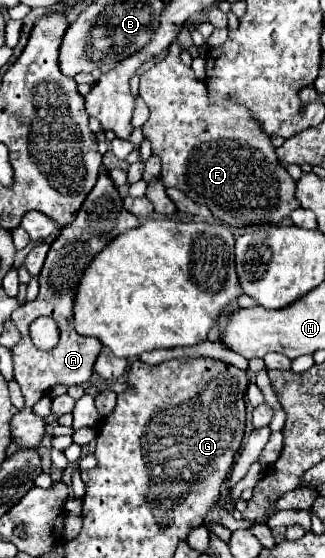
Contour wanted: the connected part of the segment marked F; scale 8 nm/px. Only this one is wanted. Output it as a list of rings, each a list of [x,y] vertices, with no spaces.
[[[172,43],[168,47],[168,55],[140,75],[140,97],[150,109],[150,117],[142,125],[142,131],[144,137],[148,137],[152,143],[152,153],[162,161],[162,183],[166,187],[176,187],[196,203],[210,207],[212,215],[224,225],[244,227],[280,223],[290,215],[290,211],[300,207],[300,203],[294,197],[296,183],[292,181],[288,171],[278,165],[270,137],[260,131],[246,107],[236,107],[236,103],[210,107],[206,85],[194,75],[192,67],[182,63],[180,51],[180,45]]]

